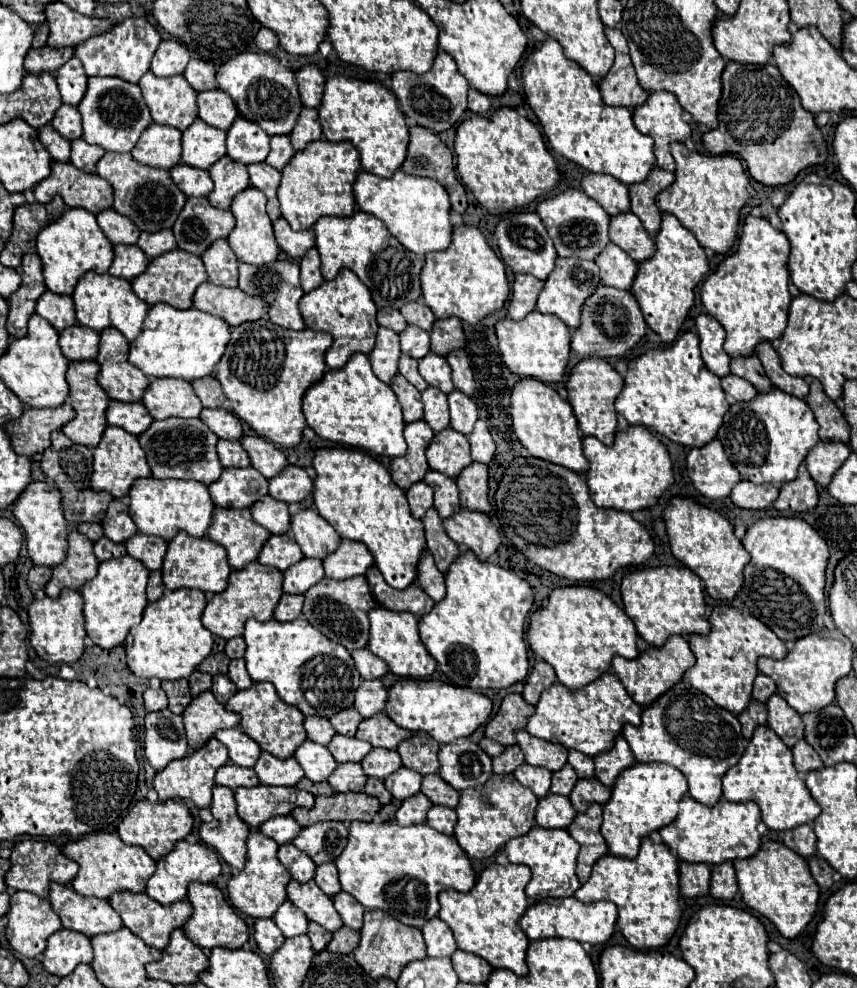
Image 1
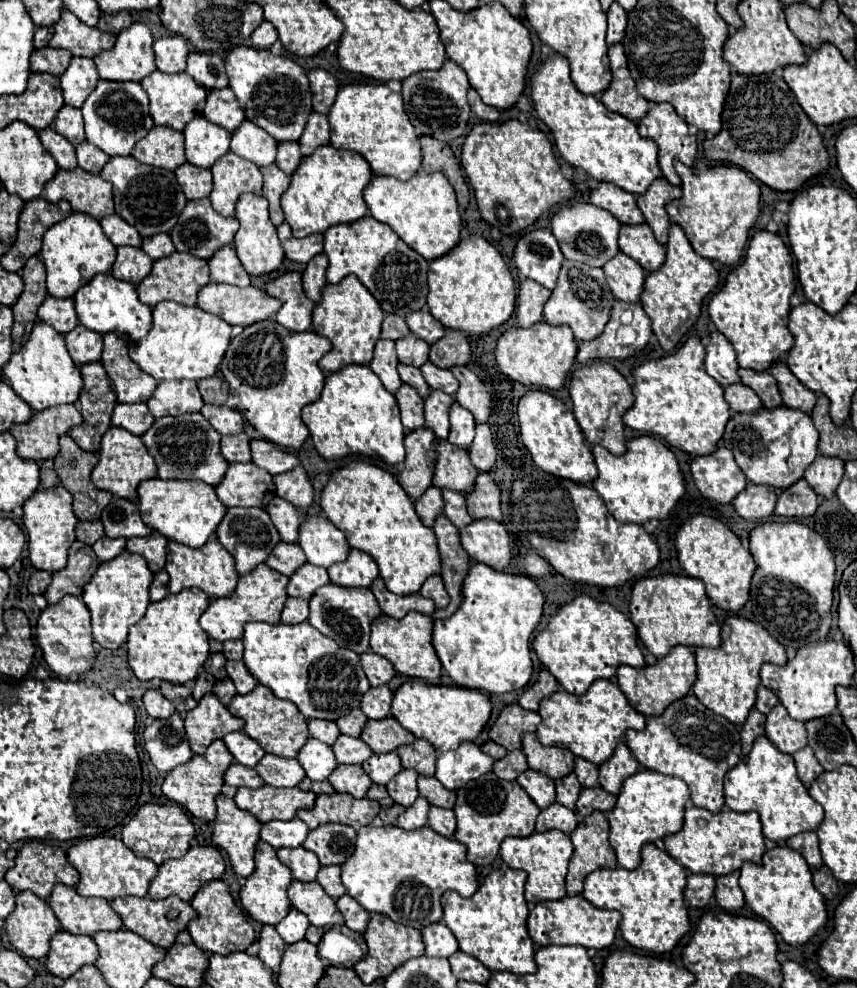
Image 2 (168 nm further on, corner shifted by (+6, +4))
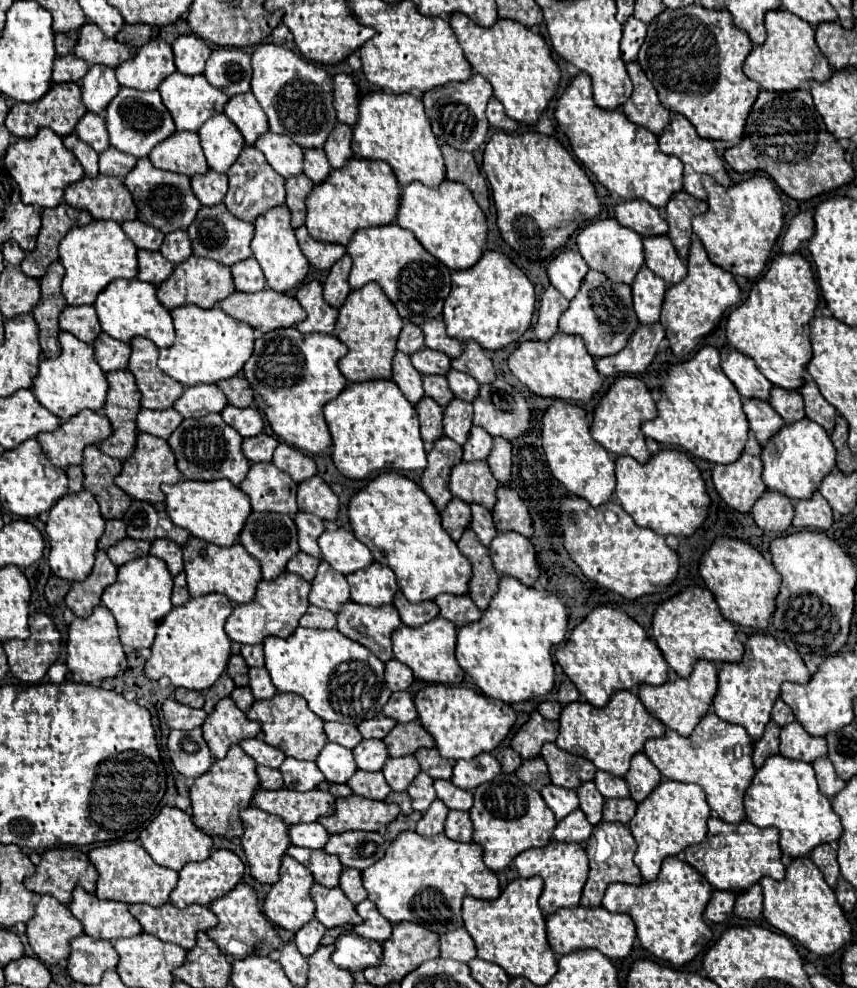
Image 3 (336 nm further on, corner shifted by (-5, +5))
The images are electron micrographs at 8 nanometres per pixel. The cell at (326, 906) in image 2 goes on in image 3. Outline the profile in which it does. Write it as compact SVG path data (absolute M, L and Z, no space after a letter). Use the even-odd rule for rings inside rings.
M313 885L311 897L315 897L315 919L319 919L327 929L339 927L339 925L359 925L363 919L355 911L355 905L343 895L339 887L327 889L323 885Z

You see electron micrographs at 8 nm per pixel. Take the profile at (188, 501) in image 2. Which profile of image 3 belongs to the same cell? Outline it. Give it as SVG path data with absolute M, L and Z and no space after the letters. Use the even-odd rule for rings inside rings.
M227 479L219 481L181 481L161 487L167 497L167 515L183 529L189 529L193 537L215 543L219 547L231 547L251 515L251 501L239 487Z

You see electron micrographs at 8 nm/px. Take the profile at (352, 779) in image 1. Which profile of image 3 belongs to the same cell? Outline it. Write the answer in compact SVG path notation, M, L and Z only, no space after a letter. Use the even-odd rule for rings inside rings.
M355 771L355 775L351 777L351 781L347 781L347 785L353 789L355 795L361 795L367 799L377 799L377 801L383 801L391 793L391 787L387 785L381 771L379 773Z

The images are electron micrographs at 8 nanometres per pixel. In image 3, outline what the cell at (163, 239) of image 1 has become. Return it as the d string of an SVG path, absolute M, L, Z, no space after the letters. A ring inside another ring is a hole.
M173 231L165 235L165 241L161 245L161 255L167 257L173 265L183 263L191 257L191 243L185 231Z

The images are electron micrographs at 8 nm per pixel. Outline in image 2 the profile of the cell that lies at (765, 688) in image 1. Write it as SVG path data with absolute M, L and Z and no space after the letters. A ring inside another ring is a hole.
M760 686L758 692L756 692L756 704L754 704L754 706L756 706L762 714L768 714L776 704L778 704L776 694L774 694L772 690L768 690L766 686Z

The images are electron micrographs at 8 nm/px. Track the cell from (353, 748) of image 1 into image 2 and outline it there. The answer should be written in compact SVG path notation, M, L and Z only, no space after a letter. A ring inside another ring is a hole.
M344 734L338 736L332 750L338 764L362 764L372 754L372 750L360 738L348 738Z

